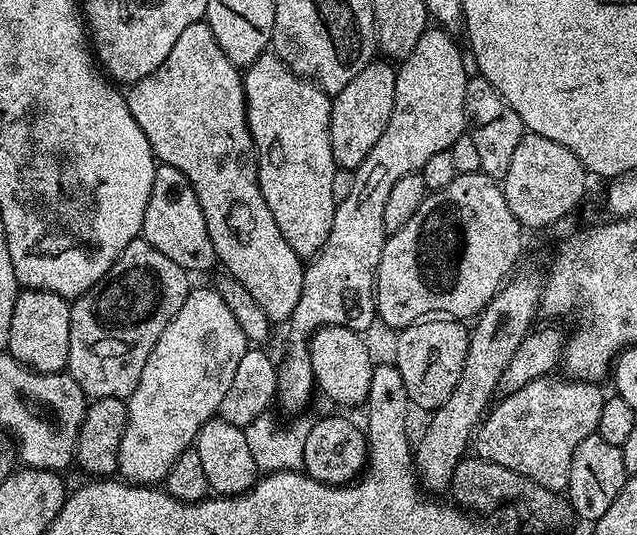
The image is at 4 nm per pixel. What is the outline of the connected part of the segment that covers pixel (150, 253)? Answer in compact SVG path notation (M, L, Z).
M144 237L132 239L127 245L127 249L123 249L123 253L119 253L119 257L111 265L111 269L105 276L100 279L95 286L87 289L87 293L77 296L72 300L69 312L71 313L71 345L69 346L69 365L67 374L75 380L79 385L79 389L83 389L83 393L90 400L95 399L123 399L128 400L131 393L135 393L135 385L139 385L139 377L143 377L143 365L147 365L147 357L151 357L151 349L155 349L155 341L159 341L159 333L163 333L163 329L167 329L167 325L171 321L171 317L175 317L175 313L179 313L183 301L187 301L191 290L190 276L179 265L175 265L175 261L171 261L171 257L163 257L163 253L159 253L159 249L155 249L155 245L151 245Z

